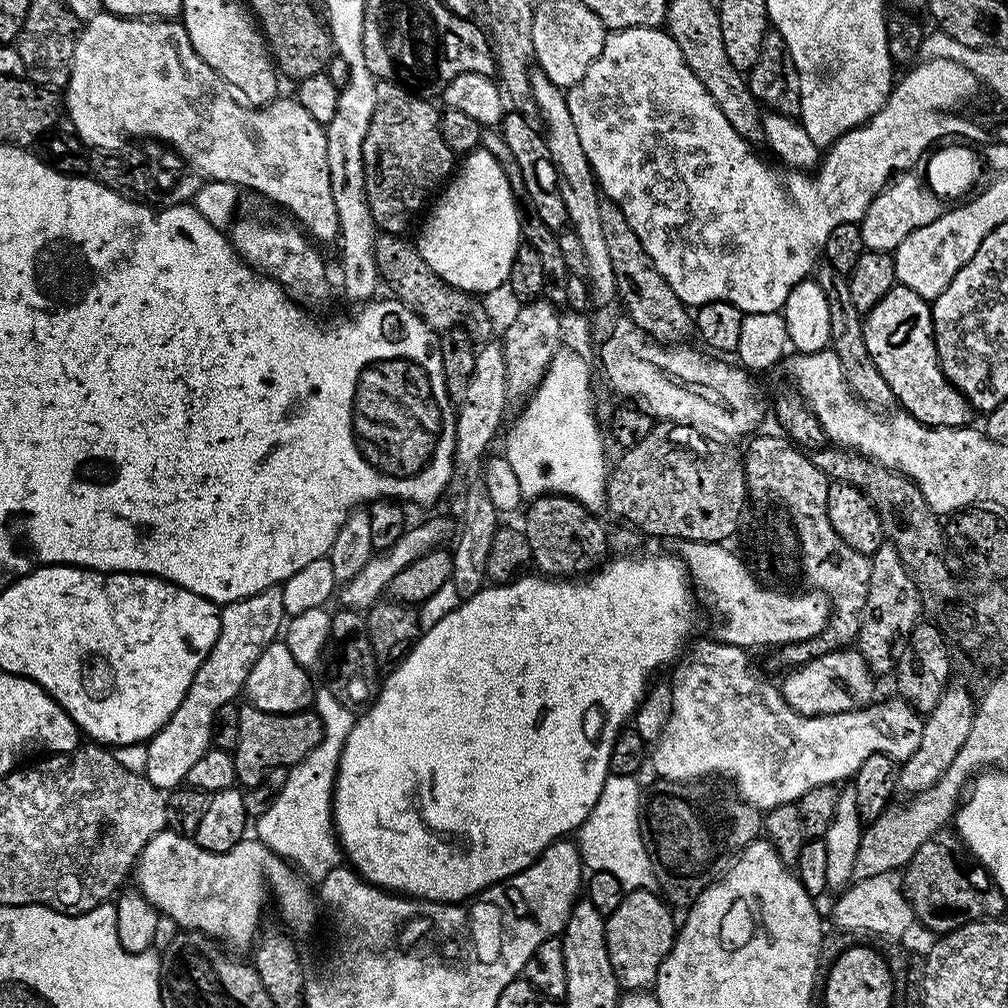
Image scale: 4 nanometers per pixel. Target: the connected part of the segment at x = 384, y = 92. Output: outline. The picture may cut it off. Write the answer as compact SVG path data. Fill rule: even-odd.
M390 80L377 83L377 105L362 154L369 210L385 233L403 233L403 228L421 215L420 207L453 175L454 154L442 138L440 112L432 104L431 99L421 98L402 84Z

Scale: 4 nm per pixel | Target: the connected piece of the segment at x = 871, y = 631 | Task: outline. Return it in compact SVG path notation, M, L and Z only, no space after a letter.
M891 542L881 544L880 549L870 558L870 582L868 583L868 593L866 594L866 606L860 615L860 629L856 635L854 644L859 654L868 665L868 671L872 674L876 672L895 673L896 664L902 658L906 641L912 635L918 621L922 616L922 609L919 598L919 589L913 580L913 574L903 565L902 558L899 557L898 550Z

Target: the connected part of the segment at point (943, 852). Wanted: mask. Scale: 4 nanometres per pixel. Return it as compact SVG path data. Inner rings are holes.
M939 830L919 846L903 869L902 889L907 904L917 921L936 932L932 934L952 932L972 920L990 920L1005 911L1006 898L999 886L983 868L968 865L963 856L966 852L961 841L951 831Z

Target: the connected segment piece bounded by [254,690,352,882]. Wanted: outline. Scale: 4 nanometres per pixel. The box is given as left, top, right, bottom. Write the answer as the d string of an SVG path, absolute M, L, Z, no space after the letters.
M330 690L315 693L314 711L322 718L322 738L318 746L314 746L314 750L302 758L302 762L287 769L284 785L274 798L274 806L270 806L266 814L255 817L254 836L309 881L318 882L331 868L339 868L342 864L342 849L332 822L332 791L336 785L336 768L352 724L350 716L348 720L349 709L342 706Z

